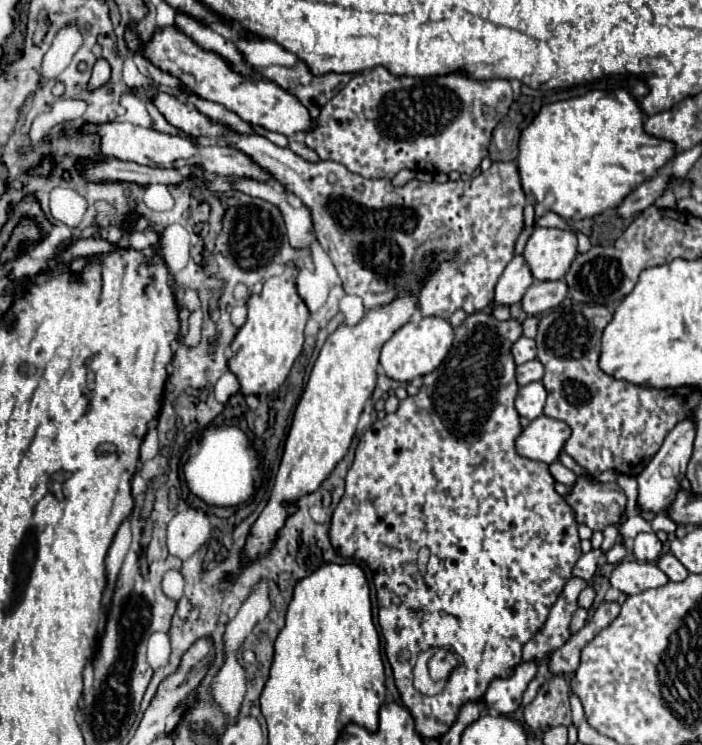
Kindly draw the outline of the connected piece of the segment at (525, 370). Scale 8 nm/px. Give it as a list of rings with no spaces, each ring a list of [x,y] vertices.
[[[537,359],[523,363],[523,365],[517,367],[517,383],[527,385],[527,383],[533,383],[533,381],[541,381],[543,373],[545,373],[545,367]]]

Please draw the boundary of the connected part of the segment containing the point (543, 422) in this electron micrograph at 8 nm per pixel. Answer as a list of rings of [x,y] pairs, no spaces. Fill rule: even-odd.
[[[541,415],[531,421],[527,429],[523,429],[515,441],[515,447],[519,455],[551,465],[559,459],[559,453],[563,451],[569,437],[571,427],[567,423]]]

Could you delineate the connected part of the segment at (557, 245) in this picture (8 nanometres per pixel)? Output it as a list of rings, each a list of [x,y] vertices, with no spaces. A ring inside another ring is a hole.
[[[535,227],[523,251],[531,273],[539,281],[563,279],[577,257],[577,235],[573,231]]]

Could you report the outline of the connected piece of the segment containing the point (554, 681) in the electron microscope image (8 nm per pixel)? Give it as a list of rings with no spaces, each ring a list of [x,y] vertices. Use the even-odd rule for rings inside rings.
[[[553,675],[541,687],[537,697],[523,709],[525,723],[531,729],[571,725],[569,683],[561,675]]]

